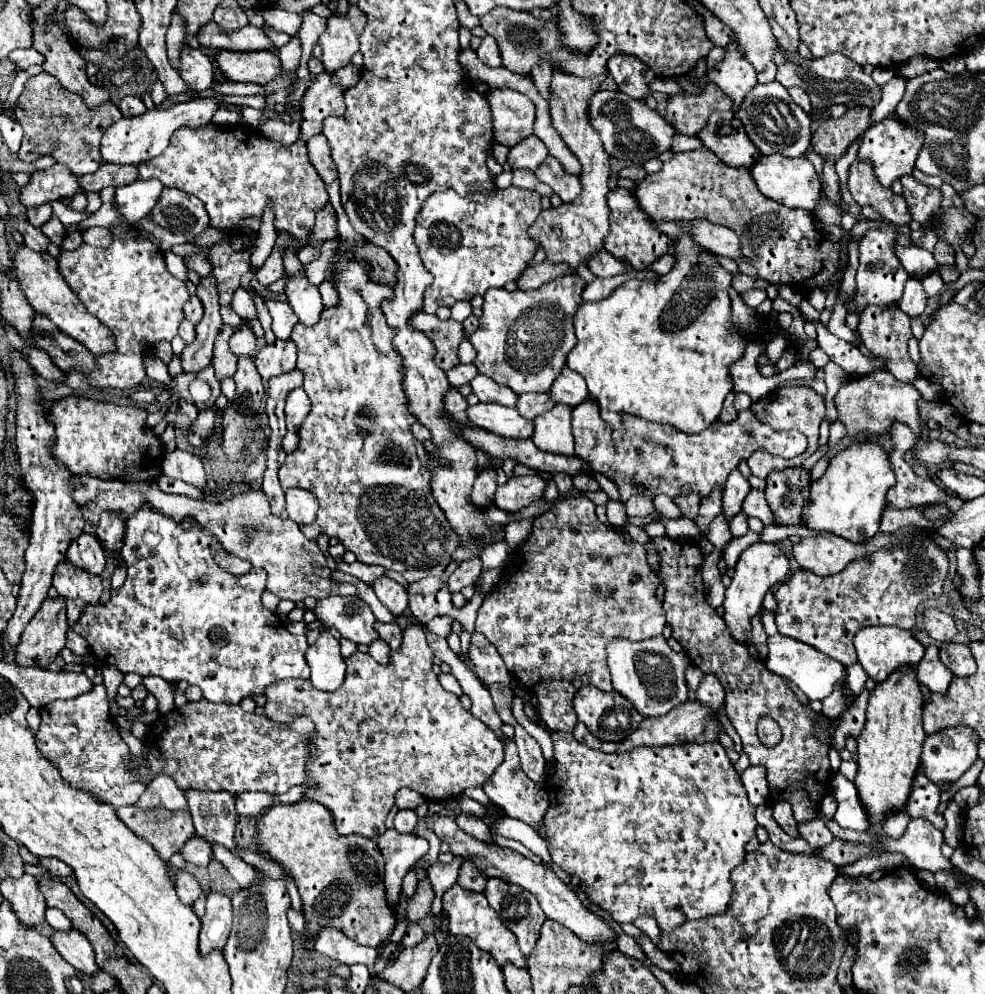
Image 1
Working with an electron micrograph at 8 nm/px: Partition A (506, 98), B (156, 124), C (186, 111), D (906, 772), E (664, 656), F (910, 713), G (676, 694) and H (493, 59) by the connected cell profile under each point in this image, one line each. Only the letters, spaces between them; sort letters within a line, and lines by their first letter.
A
B C
D F
E G
H

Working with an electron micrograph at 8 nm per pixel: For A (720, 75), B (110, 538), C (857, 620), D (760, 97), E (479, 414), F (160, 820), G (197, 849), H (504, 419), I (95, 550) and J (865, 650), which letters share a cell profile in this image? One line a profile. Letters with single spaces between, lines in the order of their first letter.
A
B
C
D
E H
F
G
I
J

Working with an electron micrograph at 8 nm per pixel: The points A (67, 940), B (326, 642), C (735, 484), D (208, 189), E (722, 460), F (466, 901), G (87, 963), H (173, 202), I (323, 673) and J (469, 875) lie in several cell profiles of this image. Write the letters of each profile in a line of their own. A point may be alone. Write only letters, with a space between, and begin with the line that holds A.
A G
B I
C
D
E
F
H
J

